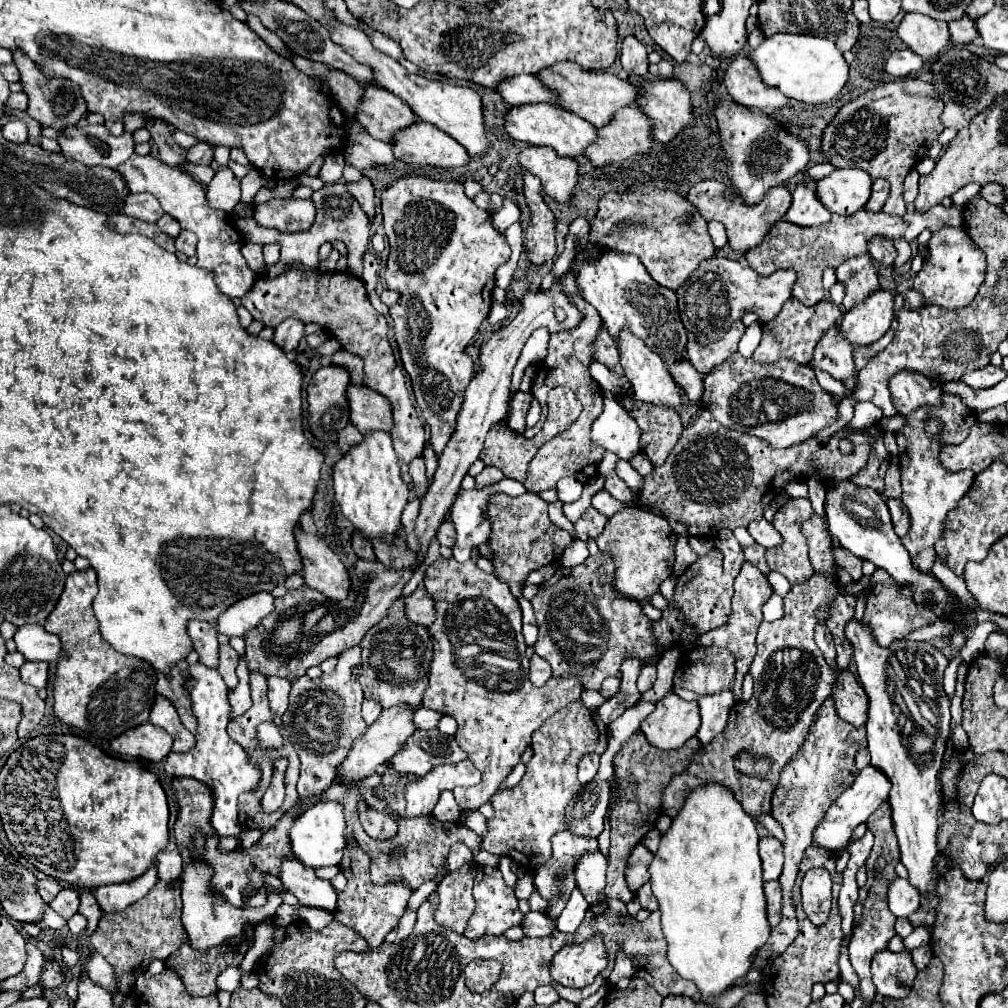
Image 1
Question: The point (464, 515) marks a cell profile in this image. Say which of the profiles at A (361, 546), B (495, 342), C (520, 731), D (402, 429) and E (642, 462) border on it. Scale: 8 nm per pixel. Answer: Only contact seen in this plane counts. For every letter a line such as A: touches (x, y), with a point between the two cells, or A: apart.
A: apart
B: touches (453, 501)
C: touches (460, 562)
D: apart
E: apart

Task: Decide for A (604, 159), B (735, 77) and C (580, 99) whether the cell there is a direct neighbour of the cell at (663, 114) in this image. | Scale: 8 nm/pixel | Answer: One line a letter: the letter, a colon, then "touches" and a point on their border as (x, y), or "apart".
A: touches (649, 119)
B: apart
C: touches (637, 97)

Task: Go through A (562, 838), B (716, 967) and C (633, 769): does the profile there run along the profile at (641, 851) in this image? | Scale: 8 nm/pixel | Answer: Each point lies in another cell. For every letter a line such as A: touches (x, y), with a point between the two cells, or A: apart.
A: apart
B: touches (648, 868)
C: touches (624, 871)

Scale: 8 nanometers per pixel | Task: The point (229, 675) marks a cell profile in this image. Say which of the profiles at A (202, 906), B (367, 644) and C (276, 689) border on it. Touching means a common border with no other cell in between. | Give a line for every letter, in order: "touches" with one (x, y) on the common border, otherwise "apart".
A: apart
B: apart
C: apart

